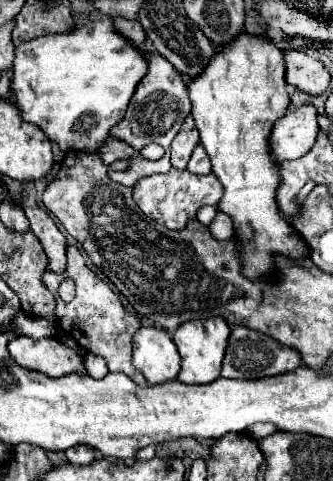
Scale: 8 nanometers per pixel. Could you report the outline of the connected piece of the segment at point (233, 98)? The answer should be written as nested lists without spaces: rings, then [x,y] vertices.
[[[240,32],[230,44],[224,44],[224,48],[210,58],[208,66],[198,76],[186,82],[186,88],[192,102],[192,116],[200,132],[200,142],[212,160],[212,172],[220,178],[224,186],[224,196],[218,204],[218,210],[226,212],[234,220],[234,234],[244,242],[240,250],[244,274],[248,278],[272,274],[274,266],[270,260],[274,254],[284,254],[290,258],[306,258],[308,246],[278,210],[276,204],[276,188],[280,180],[278,164],[270,160],[268,154],[268,134],[272,130],[272,124],[286,114],[290,104],[290,96],[286,92],[284,52],[278,46],[274,46],[268,36]]]

